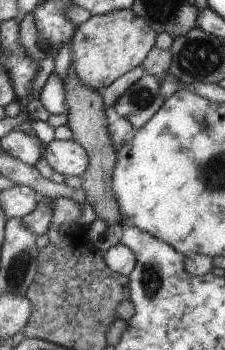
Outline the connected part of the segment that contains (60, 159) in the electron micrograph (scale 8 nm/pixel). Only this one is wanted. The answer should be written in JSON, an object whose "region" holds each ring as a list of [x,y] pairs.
{"region":[[[54,139],[45,146],[44,157],[54,172],[60,172],[66,177],[82,176],[89,166],[87,151],[75,139]]]}

